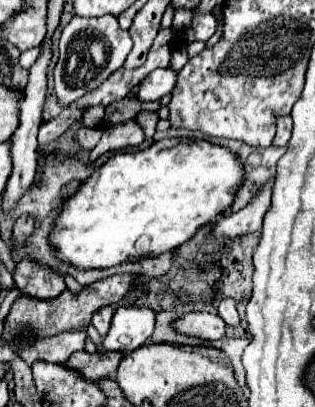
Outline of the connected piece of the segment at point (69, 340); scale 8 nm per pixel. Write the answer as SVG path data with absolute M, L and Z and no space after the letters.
M75 331L75 333L61 333L55 337L37 339L29 349L17 351L17 355L27 363L33 365L35 361L49 361L49 363L63 363L69 359L71 353L83 351L87 341L87 331Z

